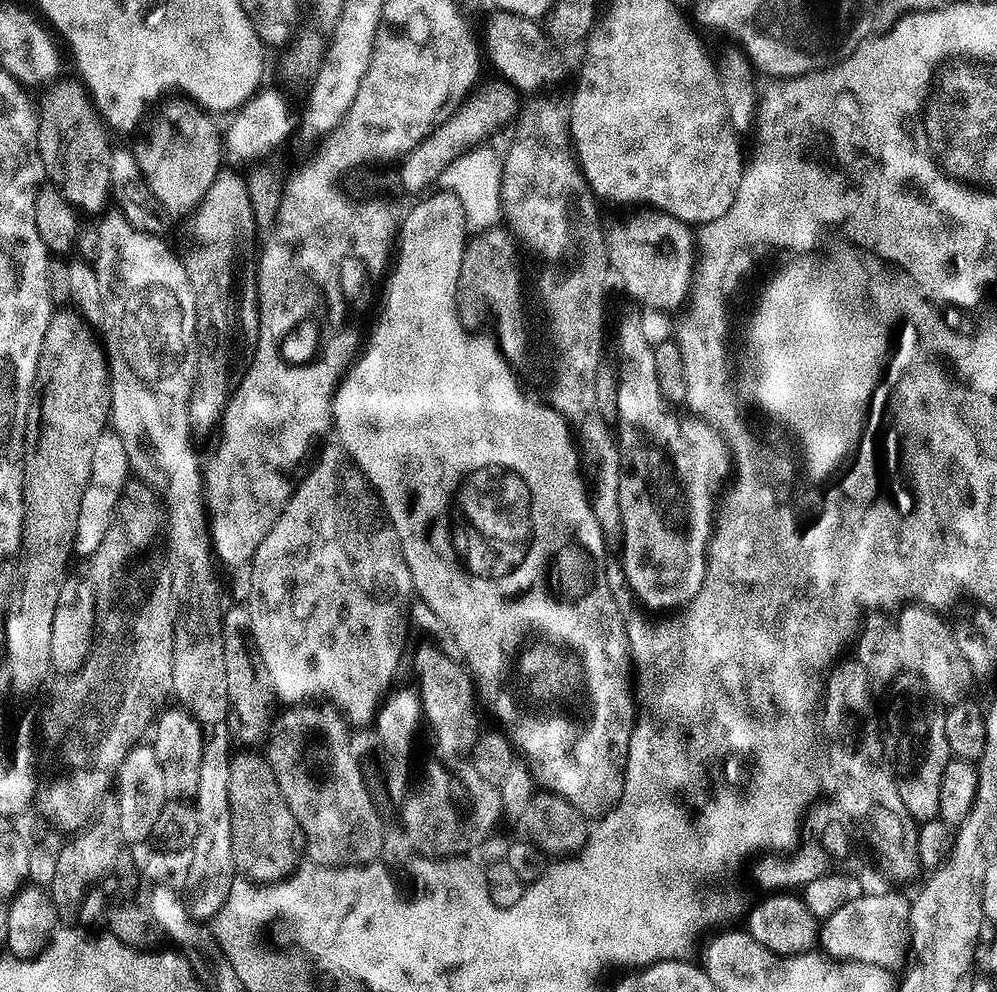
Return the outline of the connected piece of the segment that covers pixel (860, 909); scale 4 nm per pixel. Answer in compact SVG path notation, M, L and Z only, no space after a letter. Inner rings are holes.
M876 892L854 898L854 902L846 902L842 910L826 918L818 928L818 944L823 955L836 962L847 962L852 966L884 968L895 973L896 968L903 969L910 956L910 933L908 931L908 910L910 904L906 899L894 892Z

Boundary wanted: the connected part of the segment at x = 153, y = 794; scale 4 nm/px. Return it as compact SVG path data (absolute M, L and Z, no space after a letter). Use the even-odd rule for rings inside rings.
M141 742L122 758L122 766L118 766L114 781L114 809L116 820L121 823L122 838L129 845L135 846L143 840L152 840L158 814L168 804L170 799L166 790L166 777L162 774L162 766L158 763L158 754L154 754L151 743Z

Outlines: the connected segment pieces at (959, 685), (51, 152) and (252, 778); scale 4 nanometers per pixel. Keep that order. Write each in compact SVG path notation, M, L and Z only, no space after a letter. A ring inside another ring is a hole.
M913 602L899 609L895 622L900 635L903 671L918 674L937 700L951 706L969 695L968 687L974 683L974 677L966 658L962 658L958 645L954 643L949 621L940 616L943 615L939 611Z
M74 82L54 91L48 98L48 105L39 111L39 156L47 181L69 205L81 213L103 213L104 203L110 200L110 164L114 148L108 145L109 133L92 107L91 97L81 83Z
M252 750L240 751L230 762L230 822L236 871L258 884L275 884L298 867L302 856L300 827L290 814L290 806L286 806L286 798L282 798L282 790L278 790L278 778L274 778L267 759L255 756Z

